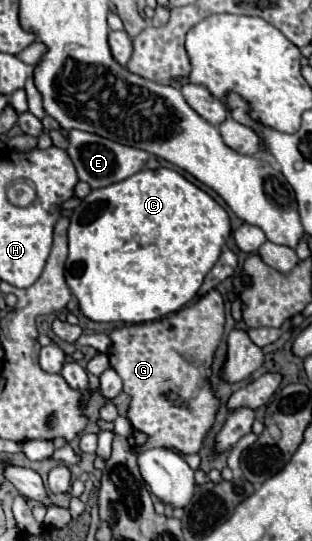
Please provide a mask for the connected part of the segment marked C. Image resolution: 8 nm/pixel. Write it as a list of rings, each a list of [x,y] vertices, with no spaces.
[[[157,168],[157,170],[141,170],[121,182],[109,184],[105,188],[97,188],[91,190],[91,194],[81,200],[81,204],[69,214],[71,216],[71,224],[69,224],[69,258],[67,258],[67,272],[65,272],[65,280],[71,288],[71,292],[77,296],[81,312],[95,320],[95,322],[131,322],[131,324],[139,324],[139,322],[151,322],[151,320],[159,320],[171,312],[177,312],[179,308],[183,308],[189,300],[195,298],[195,294],[199,292],[205,274],[213,268],[213,264],[217,262],[221,248],[225,246],[229,234],[231,234],[231,224],[229,224],[229,216],[227,212],[199,186],[195,186],[193,182],[189,182],[185,176],[181,176],[175,170],[169,168]]]

